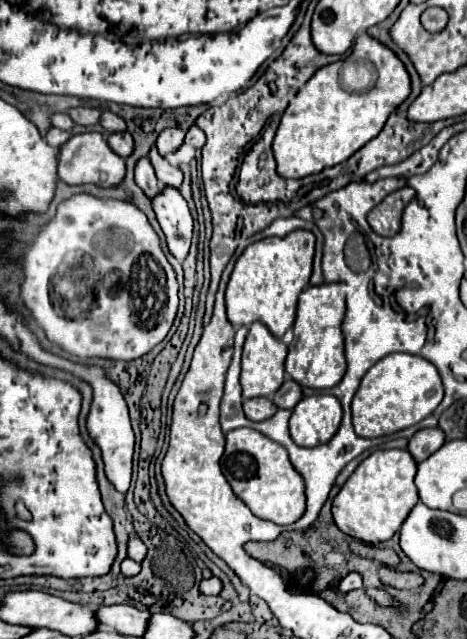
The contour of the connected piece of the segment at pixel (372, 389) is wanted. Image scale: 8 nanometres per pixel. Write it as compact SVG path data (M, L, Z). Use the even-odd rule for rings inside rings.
M402 352L388 354L366 372L352 400L354 430L362 438L378 438L394 434L430 416L442 402L442 398L444 398L442 378L432 362L414 354Z

